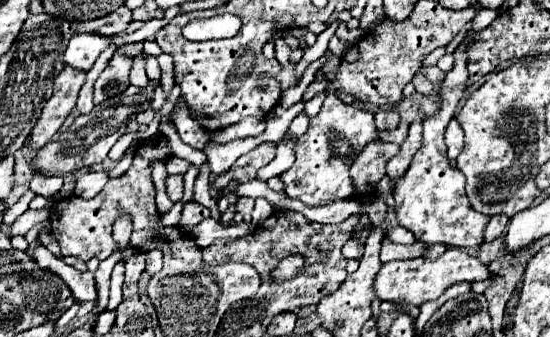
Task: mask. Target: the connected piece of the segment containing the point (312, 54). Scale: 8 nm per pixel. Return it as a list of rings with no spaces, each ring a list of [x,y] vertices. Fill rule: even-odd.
[[[338,21],[333,22],[325,31],[317,36],[316,43],[312,47],[304,49],[303,57],[295,67],[295,74],[299,79],[302,78],[309,64],[316,61],[326,53],[329,41],[335,34],[338,25]]]

